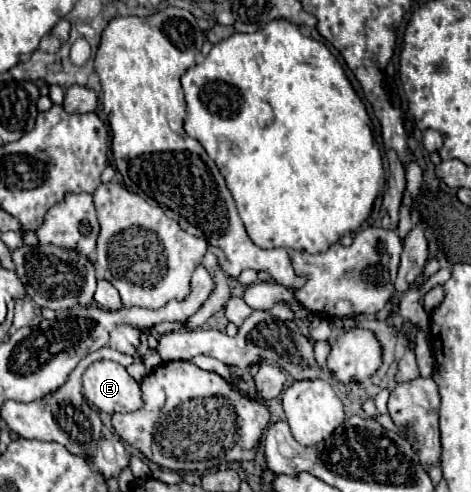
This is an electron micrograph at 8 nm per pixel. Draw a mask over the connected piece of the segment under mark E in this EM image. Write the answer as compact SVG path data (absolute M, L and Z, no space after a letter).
M96 361L82 375L82 393L100 411L124 413L140 407L140 387L128 371L114 361Z

